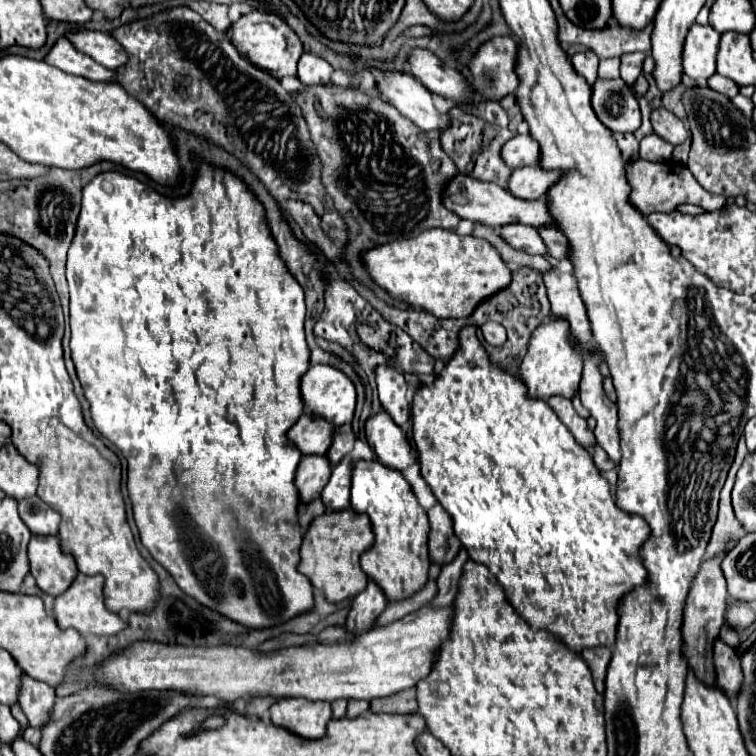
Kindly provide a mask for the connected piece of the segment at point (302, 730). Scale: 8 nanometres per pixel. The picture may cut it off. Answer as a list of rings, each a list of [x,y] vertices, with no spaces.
[[[280,698],[270,708],[272,722],[284,730],[306,738],[316,740],[326,734],[326,724],[332,718],[330,702],[312,702],[306,698]]]

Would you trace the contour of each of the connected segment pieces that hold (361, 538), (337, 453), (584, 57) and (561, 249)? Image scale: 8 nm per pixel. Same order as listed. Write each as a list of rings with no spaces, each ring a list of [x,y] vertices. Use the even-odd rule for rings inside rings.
[[[352,508],[338,512],[324,512],[322,516],[312,520],[310,528],[304,534],[298,572],[304,574],[314,588],[320,588],[328,602],[340,602],[352,598],[360,594],[368,584],[368,576],[360,568],[360,556],[362,552],[366,552],[366,546],[370,546],[372,540],[374,534],[366,514],[360,514]]]
[[[346,424],[346,426],[338,426],[334,430],[334,440],[332,440],[332,446],[328,450],[328,458],[332,462],[332,466],[336,466],[344,456],[348,456],[352,452],[352,446],[354,446],[354,432],[352,432],[352,426]]]
[[[586,50],[586,52],[578,52],[578,54],[574,54],[572,56],[572,66],[574,66],[574,70],[582,76],[582,78],[586,78],[586,82],[592,86],[594,82],[596,82],[596,78],[598,78],[598,56],[594,54],[594,52],[590,52],[590,50]]]
[[[542,228],[538,230],[542,240],[546,242],[548,246],[548,252],[550,256],[554,256],[556,260],[568,260],[568,242],[566,242],[566,236],[560,232],[560,230],[554,230],[554,228]]]

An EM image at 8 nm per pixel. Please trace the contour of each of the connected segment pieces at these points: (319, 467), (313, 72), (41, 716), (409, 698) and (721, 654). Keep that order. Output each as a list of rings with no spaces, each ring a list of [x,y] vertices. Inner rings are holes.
[[[318,454],[304,456],[298,466],[298,474],[296,474],[296,486],[300,492],[300,500],[310,502],[318,498],[322,488],[328,484],[330,474],[332,474],[332,466],[330,462],[326,462],[326,456],[318,456]]]
[[[302,54],[298,62],[298,80],[304,86],[318,86],[318,84],[328,84],[334,68],[320,56],[316,54]]]
[[[30,676],[22,678],[22,690],[18,702],[32,728],[42,728],[50,720],[50,710],[54,706],[54,700],[56,700],[54,688]]]
[[[416,688],[372,700],[370,712],[388,712],[388,714],[412,714],[418,710],[416,702]]]
[[[716,640],[716,644],[714,644],[714,666],[716,666],[716,676],[718,676],[718,688],[730,700],[736,700],[736,696],[742,688],[740,656],[736,654],[734,648],[730,648],[722,640]]]

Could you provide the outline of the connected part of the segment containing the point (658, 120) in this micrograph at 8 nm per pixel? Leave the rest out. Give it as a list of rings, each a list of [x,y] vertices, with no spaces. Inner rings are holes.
[[[666,108],[652,110],[652,128],[662,140],[670,142],[672,146],[682,144],[688,138],[688,130],[684,122],[676,118],[672,112],[668,112]]]

